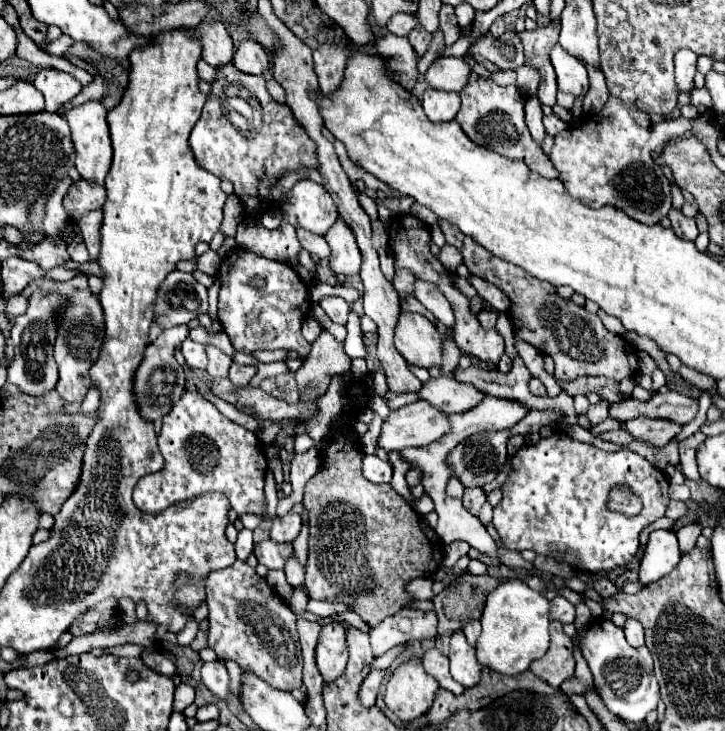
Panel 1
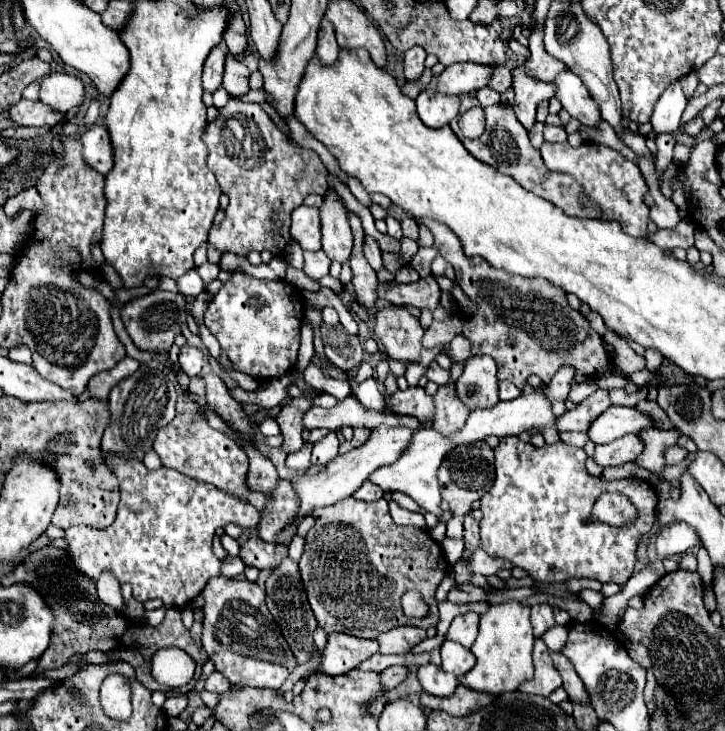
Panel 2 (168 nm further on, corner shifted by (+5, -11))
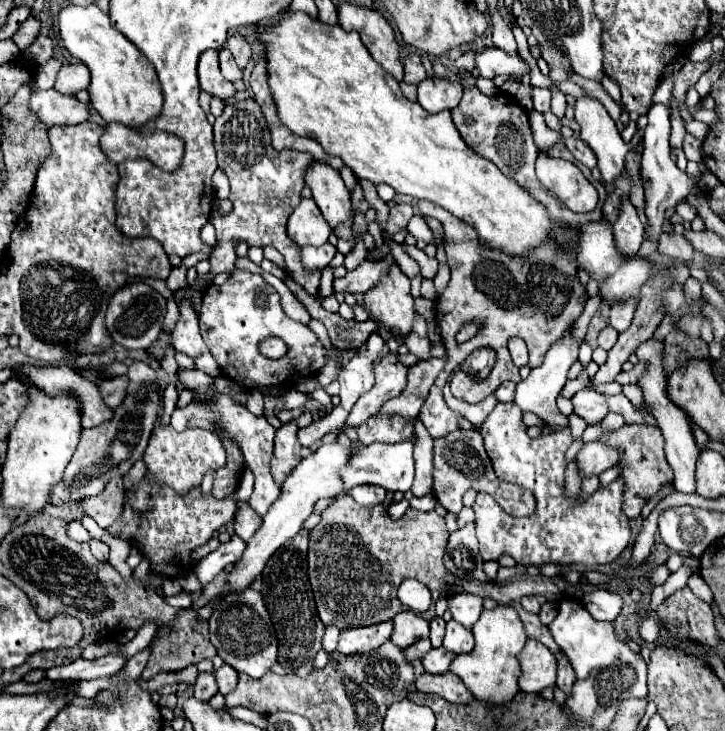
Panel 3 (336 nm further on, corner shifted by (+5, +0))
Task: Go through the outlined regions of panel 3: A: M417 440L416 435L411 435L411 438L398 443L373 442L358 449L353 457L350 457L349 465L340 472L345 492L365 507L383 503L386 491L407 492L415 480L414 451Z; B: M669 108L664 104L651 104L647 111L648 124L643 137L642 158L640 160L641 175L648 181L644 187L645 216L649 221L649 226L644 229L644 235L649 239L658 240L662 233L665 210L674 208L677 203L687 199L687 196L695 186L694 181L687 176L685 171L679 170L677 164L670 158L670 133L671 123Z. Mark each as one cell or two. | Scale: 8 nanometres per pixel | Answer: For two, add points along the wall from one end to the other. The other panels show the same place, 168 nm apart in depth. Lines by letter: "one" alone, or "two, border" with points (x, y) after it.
A: two, border (346, 491), (360, 483), (377, 484), (385, 491)
B: one

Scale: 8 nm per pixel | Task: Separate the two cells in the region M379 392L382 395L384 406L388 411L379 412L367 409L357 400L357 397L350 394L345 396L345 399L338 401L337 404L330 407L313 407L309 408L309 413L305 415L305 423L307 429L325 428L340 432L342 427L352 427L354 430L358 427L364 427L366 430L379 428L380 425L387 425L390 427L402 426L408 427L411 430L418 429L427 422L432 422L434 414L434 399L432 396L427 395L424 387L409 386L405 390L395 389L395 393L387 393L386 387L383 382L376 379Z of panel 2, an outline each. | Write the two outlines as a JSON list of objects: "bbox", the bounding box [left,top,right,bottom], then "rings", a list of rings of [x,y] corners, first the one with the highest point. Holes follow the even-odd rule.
[{"bbox":[376,379,434,425],"rings":[[[379,379],[376,382],[386,409],[400,415],[415,416],[421,425],[432,422],[434,399],[427,395],[424,387],[409,386],[405,390],[395,389],[395,393],[387,393],[383,382]]]},{"bbox":[305,394,422,432],"rings":[[[350,394],[345,399],[338,401],[330,407],[313,407],[308,409],[305,415],[307,429],[325,428],[340,432],[342,427],[364,427],[366,430],[379,428],[380,425],[390,427],[402,426],[411,430],[422,427],[419,419],[411,415],[400,415],[392,411],[379,412],[367,409],[357,400],[357,397]]]}]

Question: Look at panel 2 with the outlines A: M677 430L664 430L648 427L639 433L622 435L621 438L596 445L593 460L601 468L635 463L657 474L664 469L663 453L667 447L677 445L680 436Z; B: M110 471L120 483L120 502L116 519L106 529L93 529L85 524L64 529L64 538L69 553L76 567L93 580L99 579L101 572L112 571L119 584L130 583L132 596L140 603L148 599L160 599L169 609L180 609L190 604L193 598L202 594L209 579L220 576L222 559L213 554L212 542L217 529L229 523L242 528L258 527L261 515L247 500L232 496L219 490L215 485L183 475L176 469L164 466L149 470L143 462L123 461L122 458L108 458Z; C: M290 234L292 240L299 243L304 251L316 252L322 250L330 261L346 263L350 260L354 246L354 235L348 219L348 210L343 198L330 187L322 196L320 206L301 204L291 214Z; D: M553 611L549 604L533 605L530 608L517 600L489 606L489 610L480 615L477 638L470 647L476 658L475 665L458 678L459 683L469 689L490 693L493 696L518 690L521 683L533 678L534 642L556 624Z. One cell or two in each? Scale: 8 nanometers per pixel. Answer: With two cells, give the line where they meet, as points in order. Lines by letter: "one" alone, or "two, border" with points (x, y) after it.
A: two, border (637, 435), (643, 446), (642, 450), (631, 461)
B: one
C: two, border (318, 206), (320, 228), (322, 249)
D: two, border (530, 608), (529, 619), (532, 634), (536, 637)

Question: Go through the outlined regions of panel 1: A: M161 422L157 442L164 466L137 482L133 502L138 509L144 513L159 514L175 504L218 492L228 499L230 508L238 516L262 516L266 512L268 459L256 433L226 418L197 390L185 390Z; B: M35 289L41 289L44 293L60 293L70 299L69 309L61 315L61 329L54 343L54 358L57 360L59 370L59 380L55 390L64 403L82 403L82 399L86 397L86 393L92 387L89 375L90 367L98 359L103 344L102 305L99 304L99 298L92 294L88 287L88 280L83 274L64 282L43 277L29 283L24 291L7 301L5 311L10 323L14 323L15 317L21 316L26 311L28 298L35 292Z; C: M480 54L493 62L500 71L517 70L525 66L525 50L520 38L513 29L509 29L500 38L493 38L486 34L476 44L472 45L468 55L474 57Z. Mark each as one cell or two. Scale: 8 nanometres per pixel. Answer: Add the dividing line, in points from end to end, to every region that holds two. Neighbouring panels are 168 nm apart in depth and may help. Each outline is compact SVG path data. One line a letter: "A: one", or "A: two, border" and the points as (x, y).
A: one
B: one
C: one

